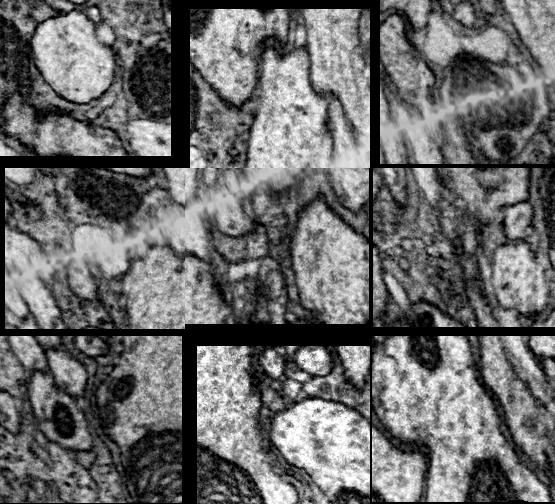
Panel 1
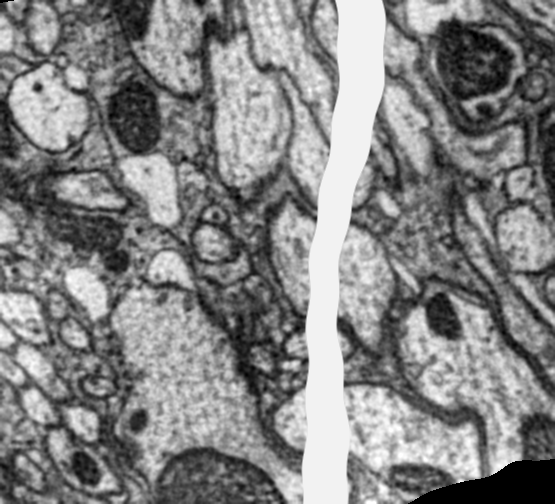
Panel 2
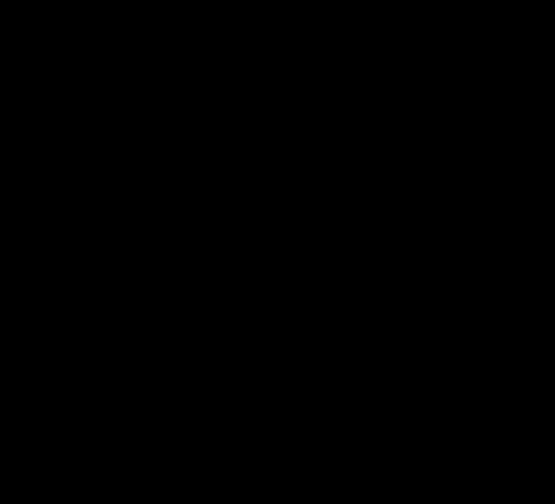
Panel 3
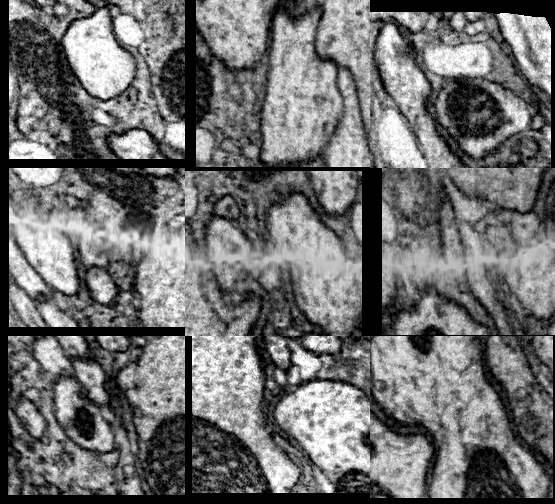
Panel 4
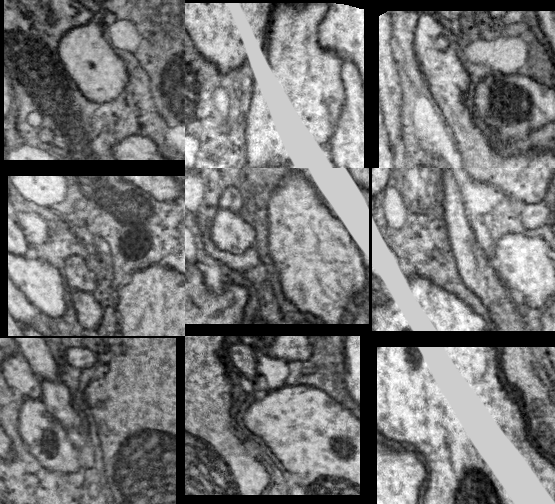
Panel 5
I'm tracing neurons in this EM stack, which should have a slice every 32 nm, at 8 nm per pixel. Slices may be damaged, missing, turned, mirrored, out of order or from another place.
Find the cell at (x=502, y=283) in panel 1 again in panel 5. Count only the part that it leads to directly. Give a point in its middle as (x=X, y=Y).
(x=525, y=262)

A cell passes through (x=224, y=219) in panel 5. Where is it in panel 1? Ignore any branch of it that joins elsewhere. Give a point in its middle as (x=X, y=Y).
(x=230, y=216)

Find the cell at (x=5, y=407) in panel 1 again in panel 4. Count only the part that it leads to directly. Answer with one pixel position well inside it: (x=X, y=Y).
(x=29, y=415)

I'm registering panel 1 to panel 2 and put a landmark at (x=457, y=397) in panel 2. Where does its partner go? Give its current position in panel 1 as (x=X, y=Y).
(x=416, y=422)

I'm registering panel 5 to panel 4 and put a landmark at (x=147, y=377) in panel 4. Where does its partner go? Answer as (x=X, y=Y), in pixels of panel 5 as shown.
(x=111, y=394)

